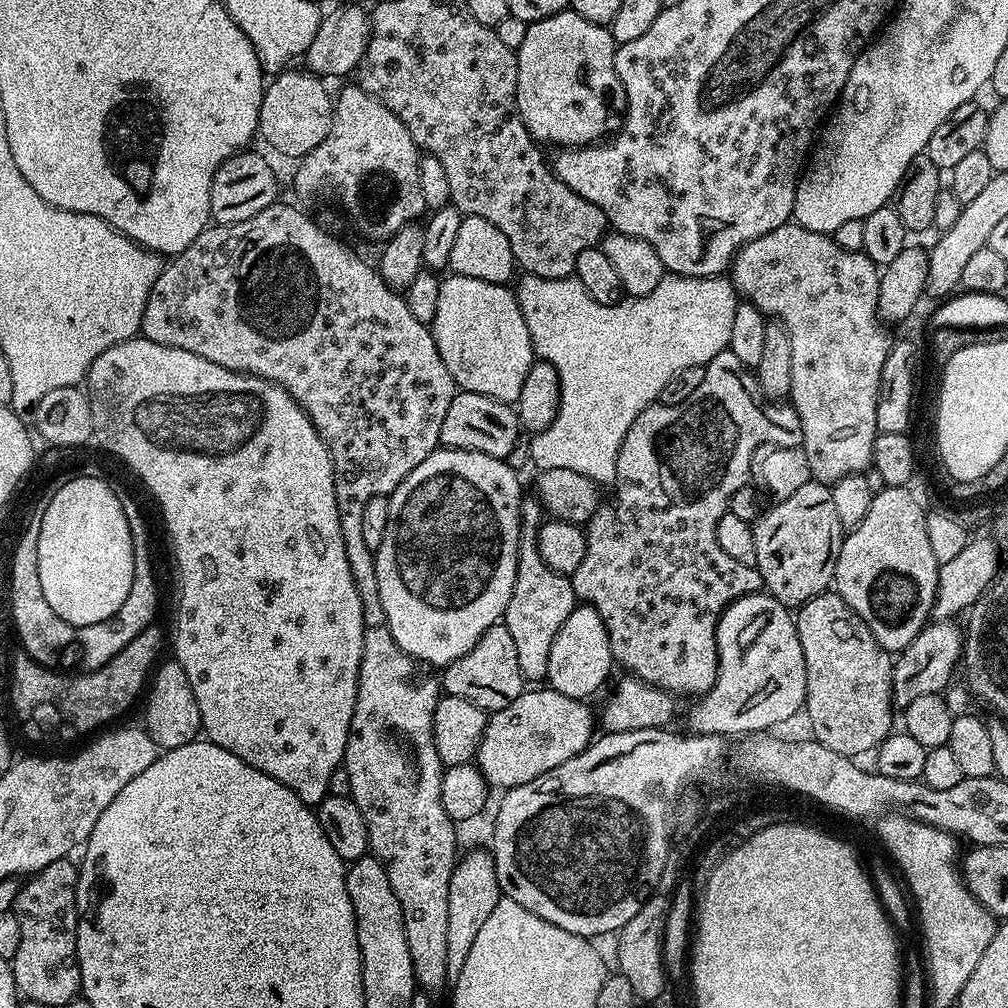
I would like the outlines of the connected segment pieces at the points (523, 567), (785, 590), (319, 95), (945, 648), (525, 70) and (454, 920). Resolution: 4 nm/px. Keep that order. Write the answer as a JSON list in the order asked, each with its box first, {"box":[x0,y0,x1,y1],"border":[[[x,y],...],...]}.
[{"box":[502,499,578,682],"border":[[[525,499],[520,505],[524,529],[520,533],[514,590],[510,594],[510,602],[504,611],[502,623],[508,627],[514,638],[514,646],[518,650],[518,666],[522,666],[525,681],[540,682],[548,674],[550,646],[554,638],[558,638],[562,622],[566,622],[566,618],[570,618],[572,611],[578,607],[578,601],[571,579],[558,574],[542,562],[536,541],[537,529],[542,523],[542,505],[539,499],[531,499]]]},{"box":[752,479,846,610],"border":[[[812,479],[795,494],[790,494],[790,498],[775,501],[763,516],[759,516],[752,524],[752,533],[756,555],[754,566],[764,580],[767,595],[773,596],[785,608],[795,610],[810,602],[810,598],[814,598],[819,592],[829,591],[830,585],[836,579],[836,559],[846,535],[846,530],[838,522],[838,514],[834,511],[834,498],[829,485]]]},{"box":[258,70,334,158],"border":[[[301,70],[301,72],[281,71],[271,77],[270,83],[264,89],[262,106],[260,107],[260,127],[258,129],[259,139],[264,139],[274,151],[280,156],[293,156],[299,158],[310,154],[314,146],[318,146],[330,134],[332,125],[332,110],[334,107],[333,93],[328,93],[328,88],[323,79],[314,72]]]},{"box":[892,620,962,710],"border":[[[938,620],[935,622],[929,622],[924,625],[924,629],[919,632],[919,634],[914,638],[914,642],[910,642],[910,646],[906,646],[902,649],[900,653],[895,657],[892,666],[892,703],[897,709],[903,710],[906,706],[910,706],[910,702],[914,702],[914,698],[920,697],[921,694],[934,694],[935,692],[943,693],[945,689],[949,687],[950,681],[948,679],[952,676],[952,671],[957,671],[958,661],[962,656],[962,632],[958,627],[955,628],[955,623],[949,622],[947,620]]]},{"box":[515,10,628,150],"border":[[[571,10],[529,23],[526,39],[520,48],[515,49],[518,62],[516,110],[533,140],[541,145],[560,144],[556,146],[571,150],[595,145],[601,138],[611,137],[623,128],[628,99],[616,73],[617,47],[615,38],[605,25],[590,22]]]},{"box":[446,847,502,982],"border":[[[487,847],[476,848],[457,859],[450,878],[450,922],[446,925],[446,978],[454,982],[458,974],[462,974],[462,966],[466,966],[466,958],[470,955],[470,946],[474,946],[474,938],[478,938],[478,930],[482,930],[482,922],[490,918],[494,906],[502,899],[496,863]]]}]

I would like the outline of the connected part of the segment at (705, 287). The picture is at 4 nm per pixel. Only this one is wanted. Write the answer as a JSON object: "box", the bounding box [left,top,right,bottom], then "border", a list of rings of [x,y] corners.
{"box":[515,274,738,486],"border":[[[575,274],[563,276],[562,278],[542,278],[541,276],[521,275],[520,285],[515,285],[516,301],[522,310],[522,318],[526,318],[526,330],[530,330],[532,339],[532,351],[541,361],[552,364],[560,379],[560,408],[557,410],[556,420],[546,430],[535,433],[528,444],[528,452],[532,455],[532,460],[537,464],[537,469],[543,470],[574,470],[577,474],[586,474],[596,484],[601,486],[611,485],[616,479],[616,467],[618,466],[618,450],[622,446],[622,438],[626,438],[626,430],[638,418],[642,410],[646,410],[652,404],[659,401],[662,394],[662,386],[678,374],[678,370],[686,370],[690,366],[706,366],[718,353],[725,351],[730,342],[730,326],[734,326],[734,314],[738,303],[738,293],[736,285],[732,283],[727,275],[723,276],[703,276],[694,278],[693,276],[673,276],[665,274],[662,282],[654,286],[654,290],[645,296],[634,296],[622,298],[617,304],[603,304],[594,302],[582,286],[582,282]]]}

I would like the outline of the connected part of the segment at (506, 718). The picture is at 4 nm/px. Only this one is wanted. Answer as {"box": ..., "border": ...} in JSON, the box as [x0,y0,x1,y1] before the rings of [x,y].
{"box":[474,686,594,790],"border":[[[547,686],[533,688],[536,688],[533,692],[532,689],[524,691],[518,698],[514,698],[514,702],[510,702],[510,706],[488,716],[488,725],[482,734],[474,763],[493,789],[507,790],[526,782],[534,782],[534,778],[554,770],[554,766],[570,762],[570,758],[577,756],[594,739],[594,712],[587,708],[589,705],[585,701],[566,698],[566,694],[558,694]]]}

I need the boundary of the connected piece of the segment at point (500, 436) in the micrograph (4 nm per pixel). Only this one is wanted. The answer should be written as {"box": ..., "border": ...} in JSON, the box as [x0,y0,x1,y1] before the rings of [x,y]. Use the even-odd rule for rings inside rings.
{"box":[440,390,522,457],"border":[[[463,390],[457,391],[456,397],[450,402],[450,410],[446,410],[446,419],[442,422],[440,444],[446,448],[474,450],[482,454],[511,457],[516,448],[516,439],[522,435],[517,409],[512,404],[503,404],[482,394],[474,394]]]}

